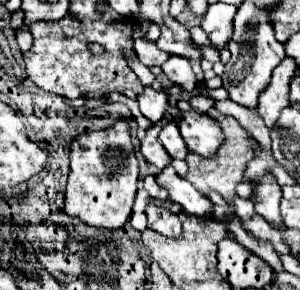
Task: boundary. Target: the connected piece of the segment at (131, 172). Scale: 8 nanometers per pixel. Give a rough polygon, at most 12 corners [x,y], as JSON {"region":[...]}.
{"region":[[130,126],[72,142],[64,212],[118,230],[138,162]]}

